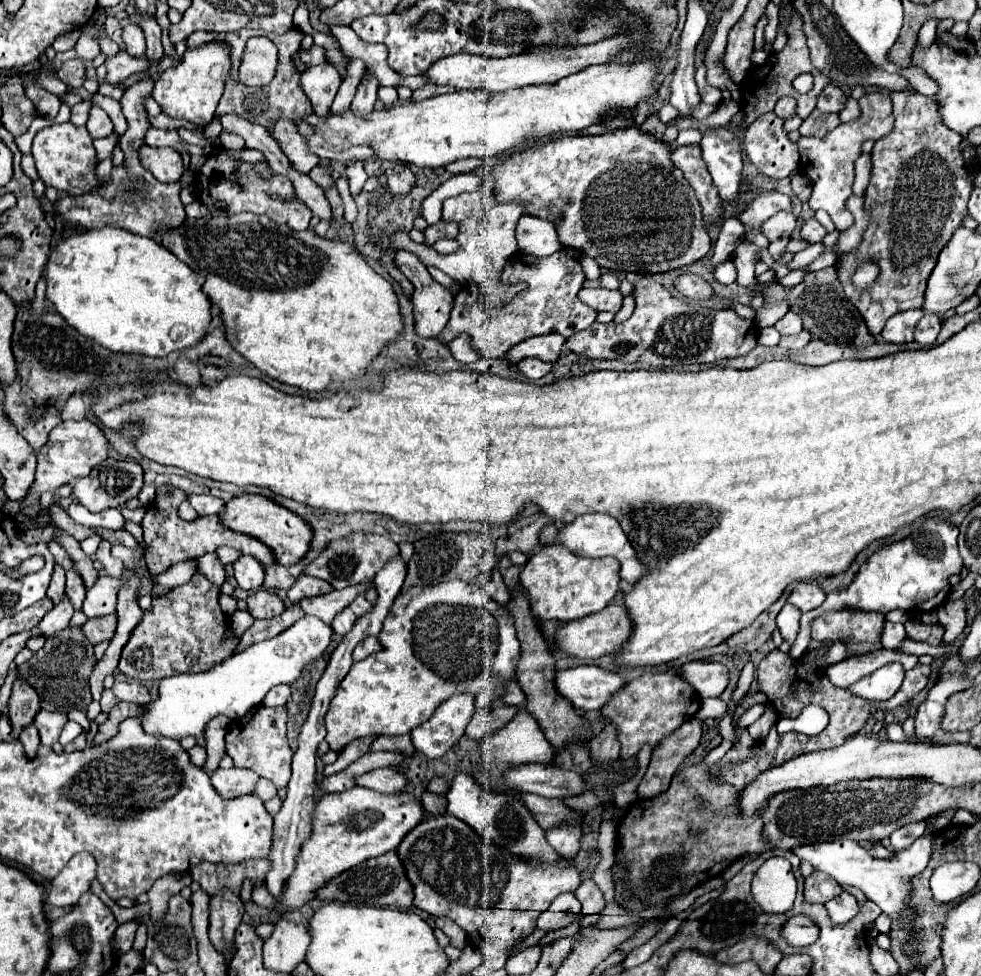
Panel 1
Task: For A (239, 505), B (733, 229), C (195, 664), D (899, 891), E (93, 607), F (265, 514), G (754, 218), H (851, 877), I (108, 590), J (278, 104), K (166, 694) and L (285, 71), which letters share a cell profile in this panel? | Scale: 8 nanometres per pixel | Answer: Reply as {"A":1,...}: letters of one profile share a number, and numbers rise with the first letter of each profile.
{"A":1,"B":2,"C":3,"D":4,"E":5,"F":1,"G":6,"H":4,"I":5,"J":7,"K":8,"L":7}

